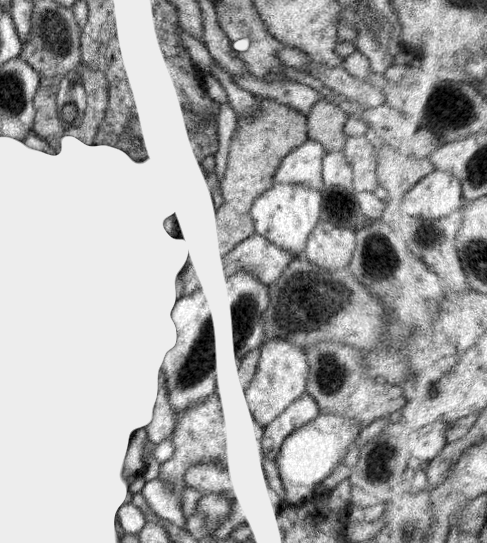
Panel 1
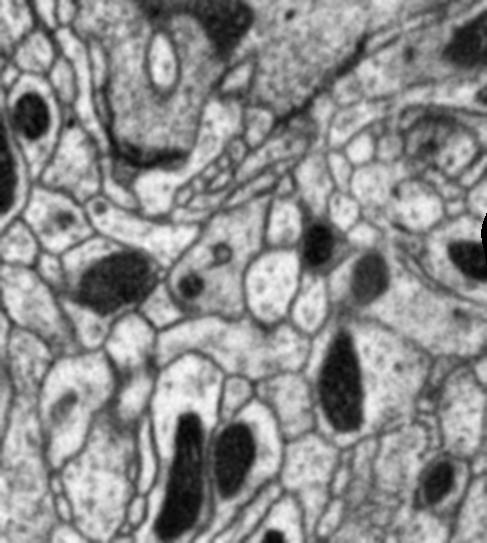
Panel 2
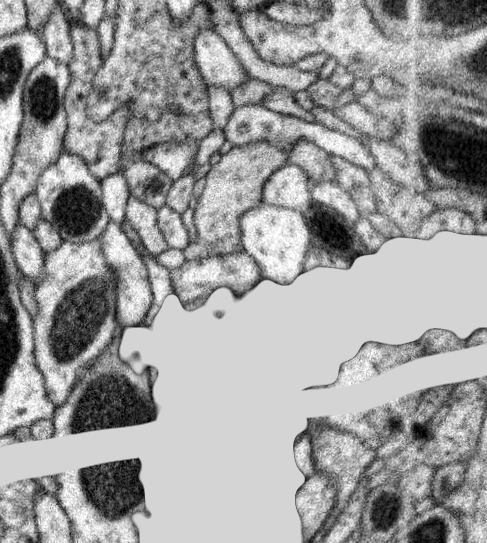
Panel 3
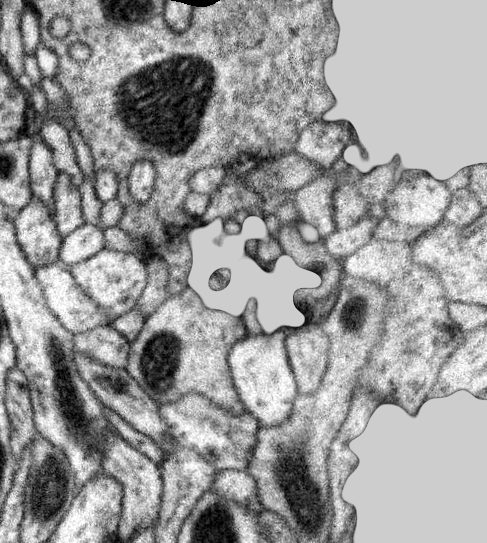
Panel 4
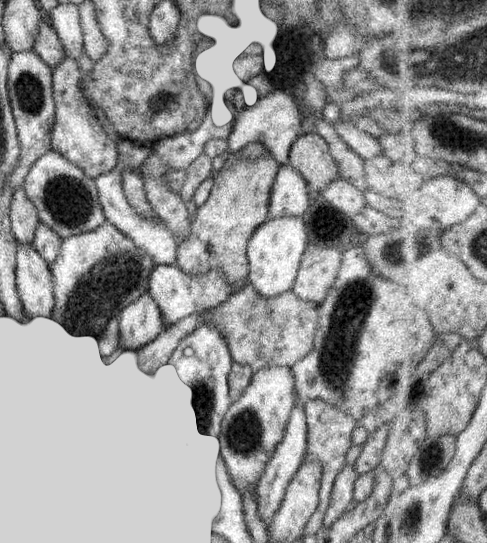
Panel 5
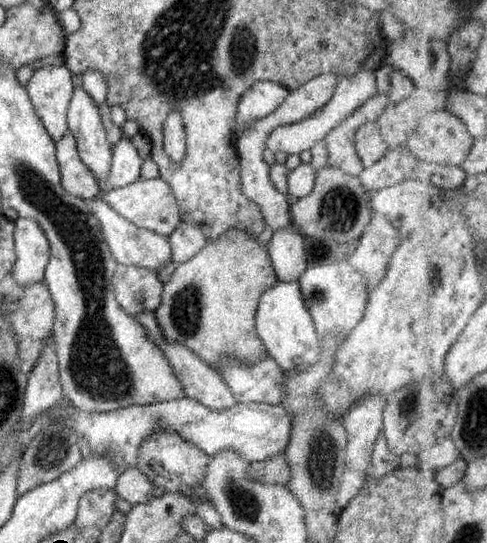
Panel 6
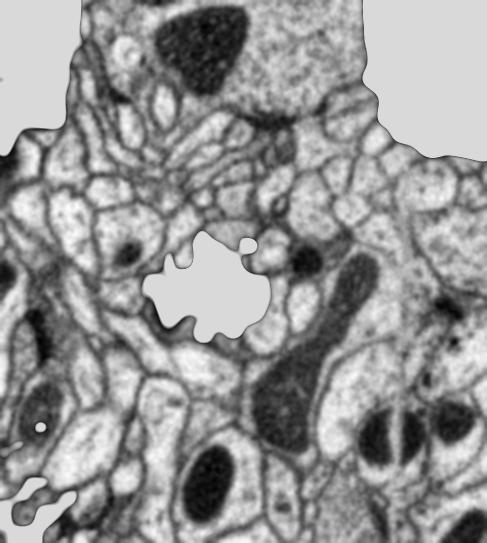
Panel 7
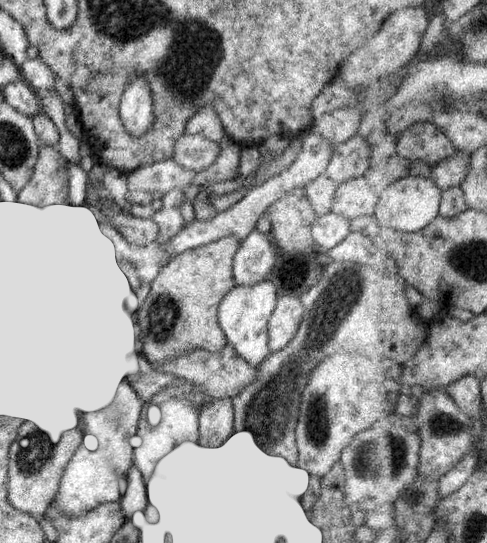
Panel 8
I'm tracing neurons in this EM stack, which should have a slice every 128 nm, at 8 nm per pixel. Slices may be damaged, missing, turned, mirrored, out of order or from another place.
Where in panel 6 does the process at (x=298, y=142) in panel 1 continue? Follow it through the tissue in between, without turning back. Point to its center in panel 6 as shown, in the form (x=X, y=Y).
(x=211, y=304)

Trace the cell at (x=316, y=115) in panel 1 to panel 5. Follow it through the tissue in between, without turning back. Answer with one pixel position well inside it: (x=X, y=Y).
(x=311, y=157)

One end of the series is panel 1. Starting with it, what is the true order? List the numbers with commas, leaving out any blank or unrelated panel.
1, 3, 5, 2, 8, 7, 4, 6

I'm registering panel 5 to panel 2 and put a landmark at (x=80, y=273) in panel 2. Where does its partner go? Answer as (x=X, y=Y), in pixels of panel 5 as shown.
(x=88, y=270)

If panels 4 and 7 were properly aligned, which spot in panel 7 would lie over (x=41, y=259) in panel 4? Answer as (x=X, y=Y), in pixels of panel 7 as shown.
(x=65, y=202)

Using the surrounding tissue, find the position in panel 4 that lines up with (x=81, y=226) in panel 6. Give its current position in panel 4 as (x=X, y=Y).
(x=38, y=301)

